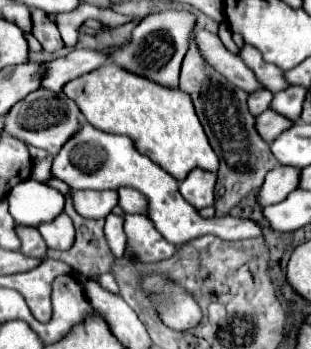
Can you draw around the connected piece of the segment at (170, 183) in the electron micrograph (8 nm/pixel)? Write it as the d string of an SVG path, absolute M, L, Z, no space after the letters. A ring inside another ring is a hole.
M83 123L79 135L63 145L61 153L53 159L51 175L65 181L71 189L119 189L127 185L141 191L149 199L149 219L155 223L155 229L159 229L159 233L177 247L207 233L213 233L227 241L261 237L261 225L251 219L230 215L208 219L199 217L197 209L189 205L179 193L179 181L163 171L157 163L135 151L131 139L127 139L125 135L103 133L89 123Z

